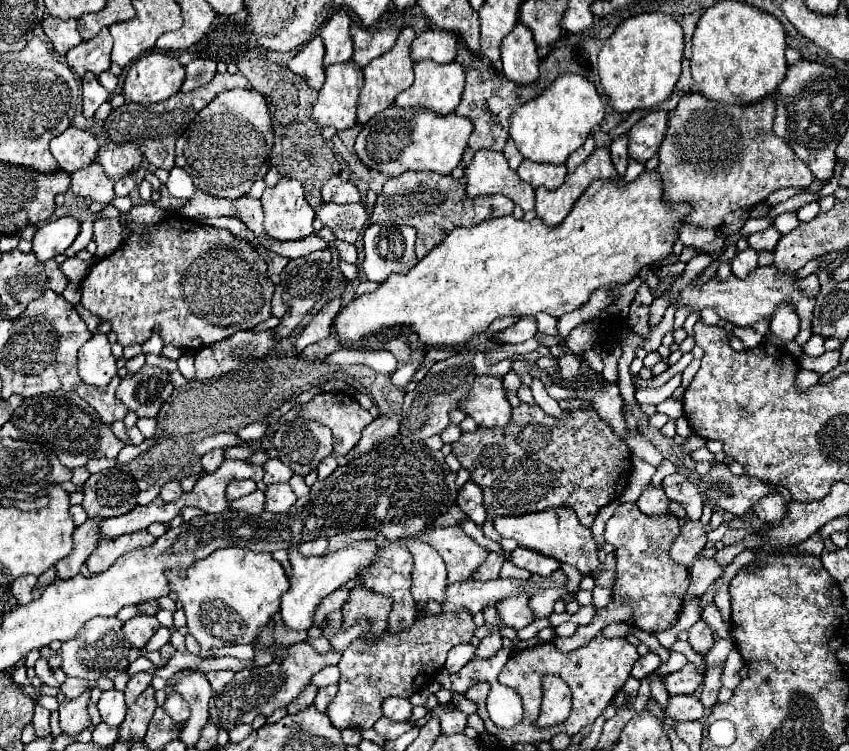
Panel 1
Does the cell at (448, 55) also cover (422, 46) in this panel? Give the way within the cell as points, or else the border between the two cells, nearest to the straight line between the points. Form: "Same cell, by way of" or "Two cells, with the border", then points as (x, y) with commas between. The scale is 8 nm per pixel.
Same cell, by way of (439, 46)

